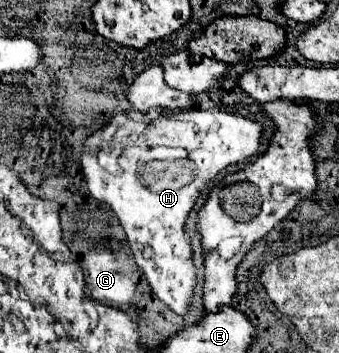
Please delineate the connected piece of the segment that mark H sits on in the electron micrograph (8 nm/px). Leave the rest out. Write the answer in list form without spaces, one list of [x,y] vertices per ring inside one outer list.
[[[155,109],[147,115],[139,115],[139,111],[117,113],[83,143],[79,165],[87,181],[89,195],[113,211],[127,235],[137,269],[151,285],[151,291],[179,315],[187,311],[191,291],[195,287],[191,243],[189,235],[183,231],[183,223],[195,205],[195,197],[207,183],[221,177],[227,165],[241,163],[259,153],[261,131],[263,127],[259,123],[226,111]]]

